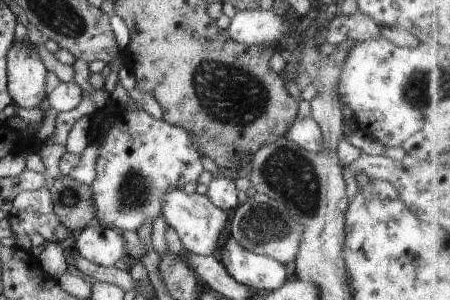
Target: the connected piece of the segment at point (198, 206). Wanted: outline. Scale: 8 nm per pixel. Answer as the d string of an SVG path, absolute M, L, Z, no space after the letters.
M169 189L163 201L161 216L172 227L181 239L182 248L201 256L213 256L219 248L219 236L227 223L228 216L219 207L215 207L206 195L197 193L187 195L184 189Z

